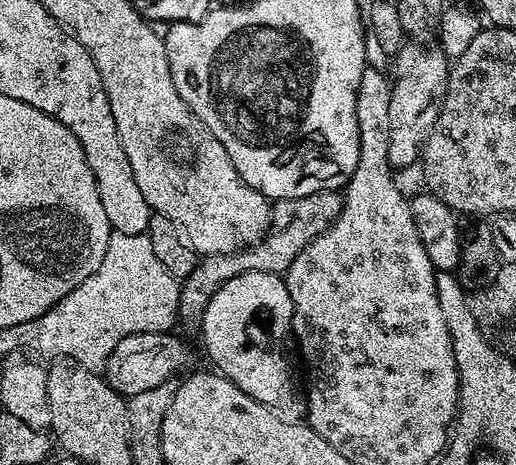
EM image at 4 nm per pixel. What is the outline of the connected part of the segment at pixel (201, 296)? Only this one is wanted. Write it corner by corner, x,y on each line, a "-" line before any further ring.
329,189
328,191
316,191
316,195
304,195
303,197
290,197
286,201
274,201
270,210
270,228
261,241
254,245
247,245
245,249
239,249
237,253
211,253
203,256
197,267
182,282
178,291
178,316
179,318
201,322
202,312
208,307
212,295
241,273
248,271
264,271
285,275
292,259
316,239
330,226
340,215
342,210
343,194

